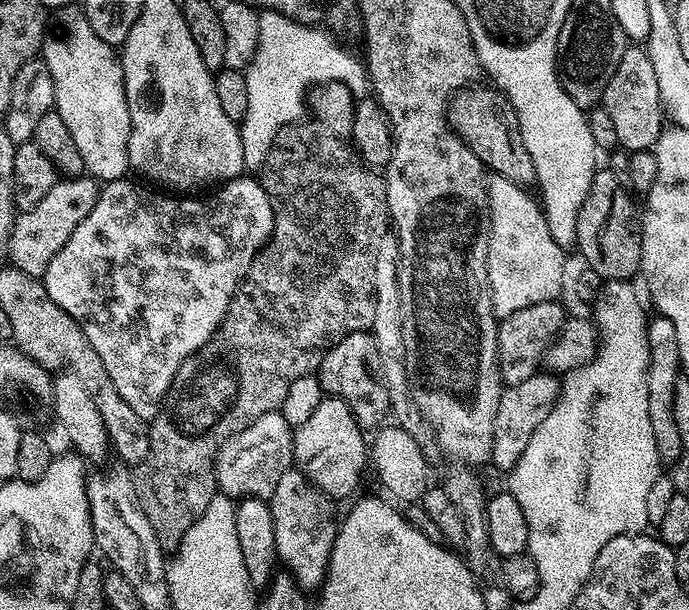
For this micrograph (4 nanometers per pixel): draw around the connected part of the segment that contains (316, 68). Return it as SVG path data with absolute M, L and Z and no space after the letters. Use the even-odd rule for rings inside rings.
M260 12L258 50L244 72L250 103L246 105L244 119L238 124L245 169L263 168L278 130L287 124L297 123L305 115L306 97L313 86L339 80L356 94L369 87L365 65L361 61L359 64L346 49L339 48L331 39L335 40L325 29L299 24L281 12Z

